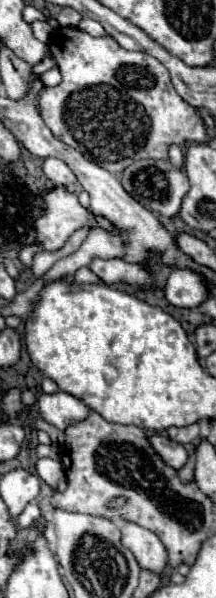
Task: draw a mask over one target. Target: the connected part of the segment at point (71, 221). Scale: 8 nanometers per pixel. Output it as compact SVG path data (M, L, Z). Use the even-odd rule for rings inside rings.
M62 187L52 189L46 195L46 211L44 211L42 219L38 219L38 223L36 223L38 245L24 247L20 251L20 261L24 265L30 265L32 257L40 249L56 251L68 241L68 237L76 229L80 229L84 225L94 227L94 223L102 223L102 219L94 219L90 209L84 209L78 203L76 193L70 193L70 191L62 189Z

